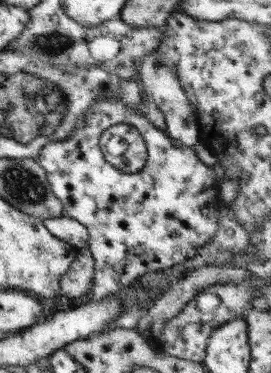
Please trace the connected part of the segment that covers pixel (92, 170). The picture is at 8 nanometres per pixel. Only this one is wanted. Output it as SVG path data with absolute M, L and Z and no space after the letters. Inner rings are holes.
M107 96L106 98L99 98L81 117L82 121L65 139L61 141L53 141L41 146L36 157L36 162L43 168L46 175L46 180L50 185L50 190L53 195L62 203L63 214L69 216L71 219L79 222L88 231L87 248L91 252L94 260L94 274L92 275L91 286L91 301L102 300L104 297L116 294L120 289L129 286L132 281L143 274L155 272L159 269L166 269L172 267L185 259L192 258L195 255L195 247L204 246L211 241L211 237L215 235L218 226L217 211L223 207L222 201L219 198L219 188L214 184L214 173L210 166L205 165L199 161L195 155L194 149L189 146L182 146L181 148L173 147L173 141L164 133L164 130L157 129L139 110L130 108L123 100ZM115 124L127 124L133 126L141 135L143 143L146 147L146 158L143 167L135 173L127 173L115 169L101 153L98 145L102 131Z

